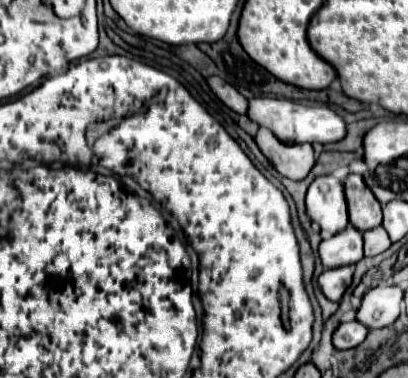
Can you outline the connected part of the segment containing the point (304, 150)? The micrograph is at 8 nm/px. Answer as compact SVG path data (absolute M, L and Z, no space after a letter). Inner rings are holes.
M259 128L255 142L273 168L289 180L303 180L315 166L315 152L309 142L283 144L267 128Z

